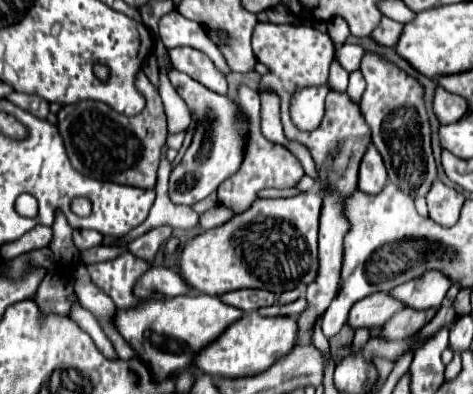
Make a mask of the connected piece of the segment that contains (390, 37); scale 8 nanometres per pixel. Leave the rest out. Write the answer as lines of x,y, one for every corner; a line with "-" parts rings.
382,18
382,22
378,24
378,28
372,32
372,38
378,40
384,46
396,46
396,42
400,40
400,34
404,30
402,22
390,20
390,18

